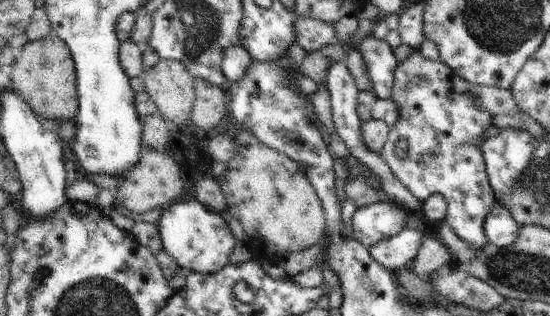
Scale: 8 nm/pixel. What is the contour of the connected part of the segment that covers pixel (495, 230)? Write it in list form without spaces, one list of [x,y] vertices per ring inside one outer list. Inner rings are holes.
[[[497,201],[489,211],[483,224],[485,236],[489,243],[498,247],[511,246],[520,232],[520,226],[507,208]]]

